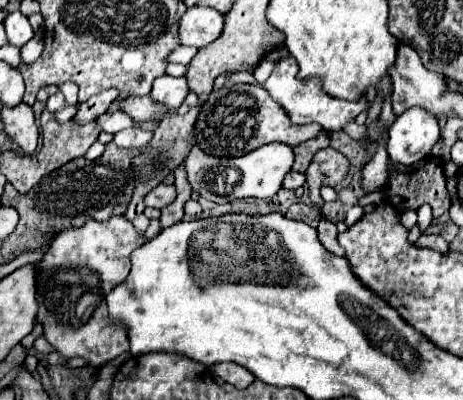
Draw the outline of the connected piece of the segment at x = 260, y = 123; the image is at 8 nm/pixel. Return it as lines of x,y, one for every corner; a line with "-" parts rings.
225,84
223,88
213,90
209,98
201,104
193,134
197,146
205,154
235,158
271,142
285,142
289,146
297,146
323,132
319,124
299,126
287,118
289,116
283,106
279,106
261,84

